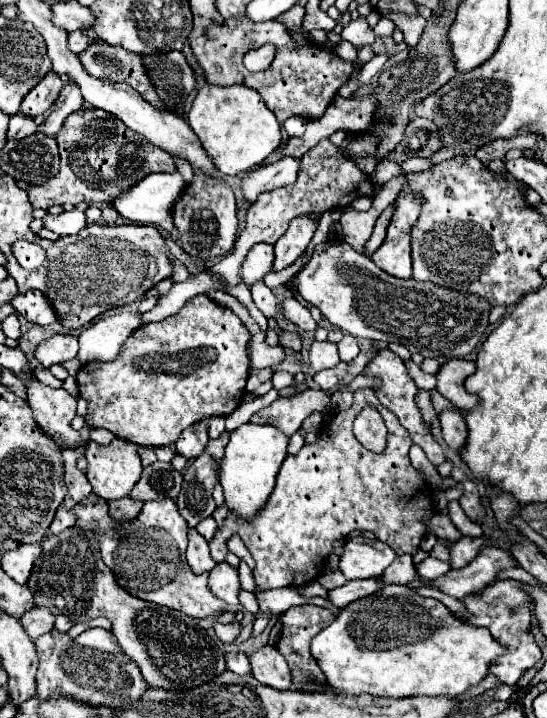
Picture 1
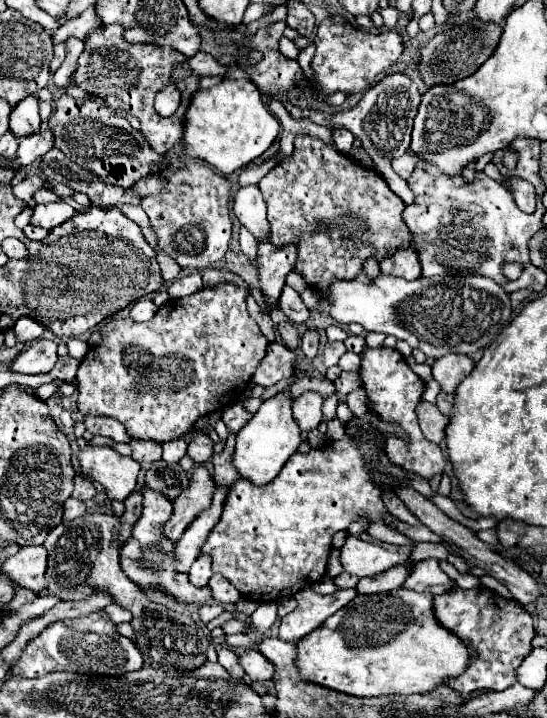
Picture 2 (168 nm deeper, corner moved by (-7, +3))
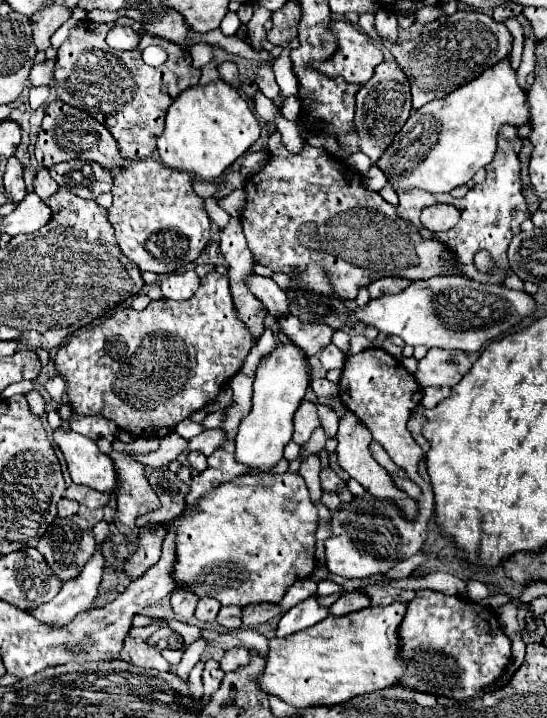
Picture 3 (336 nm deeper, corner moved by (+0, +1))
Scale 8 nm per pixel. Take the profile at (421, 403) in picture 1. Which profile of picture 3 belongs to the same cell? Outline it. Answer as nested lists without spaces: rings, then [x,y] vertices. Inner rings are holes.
[[[418,405],[418,409],[410,415],[410,419],[408,421],[408,429],[410,429],[410,433],[412,433],[412,437],[416,439],[416,443],[428,453],[428,449],[430,449],[430,443],[424,439],[424,435],[422,435],[422,427],[424,427],[424,423],[426,423],[426,417],[424,417],[424,407],[422,405]]]

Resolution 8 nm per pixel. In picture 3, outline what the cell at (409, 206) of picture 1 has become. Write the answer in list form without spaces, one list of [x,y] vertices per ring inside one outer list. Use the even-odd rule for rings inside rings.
[[[382,277],[382,279],[376,279],[374,283],[368,285],[368,291],[370,291],[370,297],[380,297],[384,293],[396,293],[396,291],[402,291],[404,287],[408,287],[408,279],[404,277]]]

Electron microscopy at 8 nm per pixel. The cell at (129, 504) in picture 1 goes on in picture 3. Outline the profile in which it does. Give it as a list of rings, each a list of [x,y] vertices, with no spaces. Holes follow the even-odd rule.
[[[72,515],[72,517],[66,517],[66,519],[60,519],[60,517],[54,519],[54,523],[48,527],[48,531],[38,541],[36,549],[46,557],[46,563],[50,565],[52,573],[60,577],[60,581],[70,581],[76,575],[80,575],[80,571],[84,569],[84,565],[96,553],[98,547],[96,547],[96,541],[94,541],[92,525],[84,517]]]

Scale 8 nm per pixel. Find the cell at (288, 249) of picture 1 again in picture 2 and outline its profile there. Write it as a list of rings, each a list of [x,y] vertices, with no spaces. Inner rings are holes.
[[[257,241],[257,273],[259,289],[265,297],[267,309],[271,311],[281,295],[287,273],[293,269],[297,259],[297,247],[275,247],[269,241]]]

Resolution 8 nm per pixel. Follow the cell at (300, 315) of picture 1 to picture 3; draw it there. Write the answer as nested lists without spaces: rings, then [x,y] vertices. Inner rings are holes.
[[[254,275],[252,279],[248,279],[248,285],[252,287],[252,293],[270,311],[270,315],[274,315],[274,317],[286,317],[290,313],[290,307],[288,307],[290,301],[288,301],[286,293],[276,285],[276,281],[272,281],[270,277],[258,277],[258,275]]]

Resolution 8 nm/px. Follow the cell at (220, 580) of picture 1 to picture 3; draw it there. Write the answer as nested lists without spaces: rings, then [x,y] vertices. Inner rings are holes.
[[[202,597],[198,601],[198,607],[196,607],[196,619],[200,621],[214,621],[216,615],[220,611],[220,601],[214,599],[214,597]]]

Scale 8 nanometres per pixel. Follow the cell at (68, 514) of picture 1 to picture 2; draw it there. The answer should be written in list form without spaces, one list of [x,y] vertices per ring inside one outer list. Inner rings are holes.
[[[67,499],[65,501],[65,515],[63,515],[63,519],[75,519],[75,517],[79,517],[83,513],[85,513],[85,503],[81,503],[77,499]]]

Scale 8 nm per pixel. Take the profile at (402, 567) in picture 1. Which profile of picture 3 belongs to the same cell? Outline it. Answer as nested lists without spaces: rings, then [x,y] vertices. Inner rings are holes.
[[[348,591],[344,593],[332,607],[332,615],[346,615],[346,613],[352,613],[352,611],[358,611],[358,609],[364,609],[370,605],[370,599],[368,595],[360,593],[360,591]]]

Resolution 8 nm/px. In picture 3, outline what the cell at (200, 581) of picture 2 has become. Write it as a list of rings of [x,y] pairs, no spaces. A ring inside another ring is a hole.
[[[182,585],[172,591],[172,609],[176,611],[178,617],[190,619],[194,615],[196,603],[198,603],[198,595],[190,587]]]

